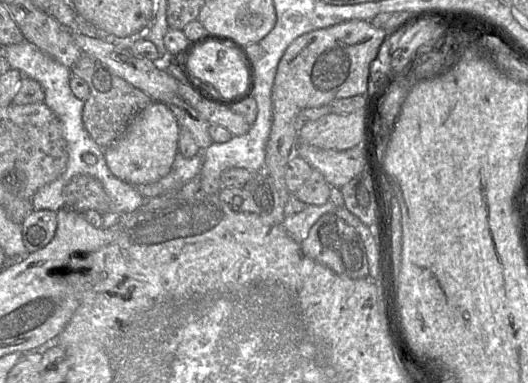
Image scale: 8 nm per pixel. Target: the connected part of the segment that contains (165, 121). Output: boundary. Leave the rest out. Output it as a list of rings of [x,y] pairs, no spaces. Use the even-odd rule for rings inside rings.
[[[153,101],[129,123],[124,134],[105,151],[106,163],[114,176],[138,186],[166,176],[178,152],[179,124],[167,104]]]

